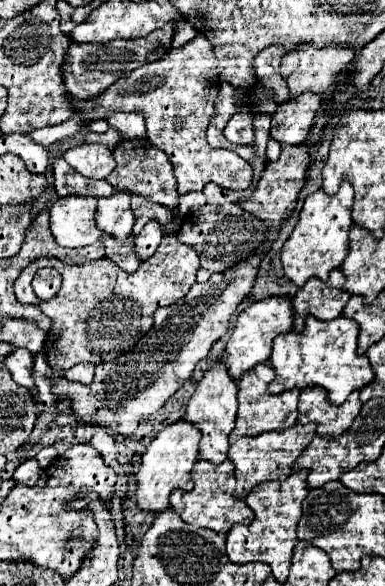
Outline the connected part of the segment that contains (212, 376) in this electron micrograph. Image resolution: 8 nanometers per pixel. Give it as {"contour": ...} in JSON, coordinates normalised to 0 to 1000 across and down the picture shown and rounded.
{"contour":[[[561,618],[540,635],[530,635],[530,645],[514,652],[509,669],[499,672],[483,696],[483,717],[504,720],[525,734],[519,782],[545,785],[556,792],[571,792],[592,782],[592,741],[603,737],[613,717],[613,672],[613,648],[592,638],[592,625],[582,618]]]}

